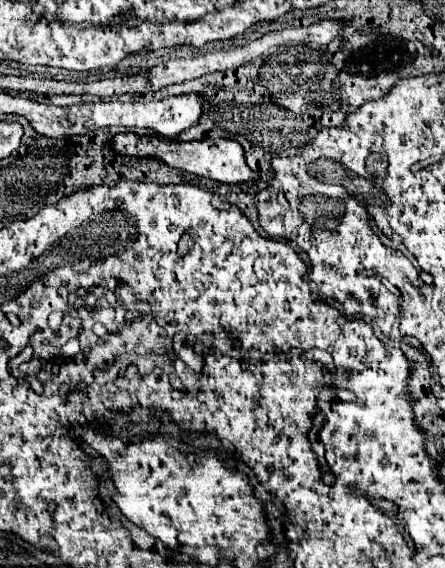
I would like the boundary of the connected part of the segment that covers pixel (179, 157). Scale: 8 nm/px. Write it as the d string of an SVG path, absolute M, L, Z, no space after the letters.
M119 133L113 137L113 149L121 155L135 155L135 157L159 157L167 165L175 169L183 169L187 173L207 177L219 183L245 183L257 181L259 175L249 169L245 161L245 151L237 141L231 139L203 139L203 141L175 141L161 135L137 135L137 133Z

